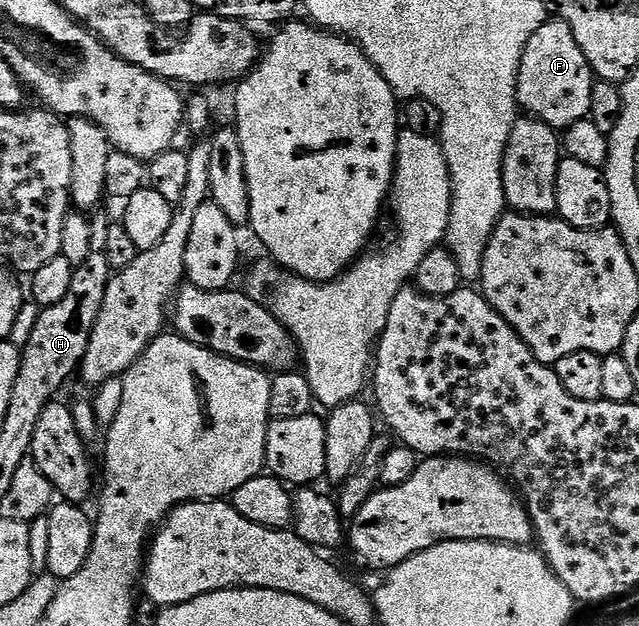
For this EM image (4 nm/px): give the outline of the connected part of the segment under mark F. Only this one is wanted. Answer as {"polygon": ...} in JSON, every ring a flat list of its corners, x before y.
{"polygon":[[547,20,523,48,517,77,517,105,526,115,546,122,552,130,564,132,571,124,589,117,594,81,593,69,575,40,575,32,571,32,566,22]]}

